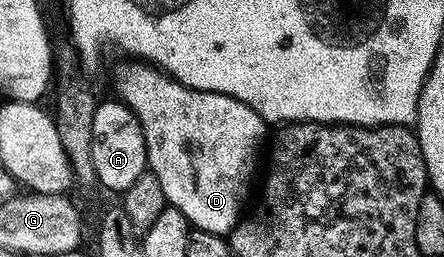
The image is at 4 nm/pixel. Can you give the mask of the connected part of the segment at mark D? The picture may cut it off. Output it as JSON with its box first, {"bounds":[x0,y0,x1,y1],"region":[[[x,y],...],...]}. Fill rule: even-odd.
{"bounds":[113,60,267,235],"region":[[[140,60],[128,62],[113,77],[116,96],[139,119],[149,160],[148,172],[159,179],[166,202],[183,211],[193,229],[228,235],[243,216],[241,204],[249,193],[253,181],[253,168],[257,165],[257,152],[265,137],[267,123],[247,103],[222,93],[199,91],[174,81],[168,73]]]}

